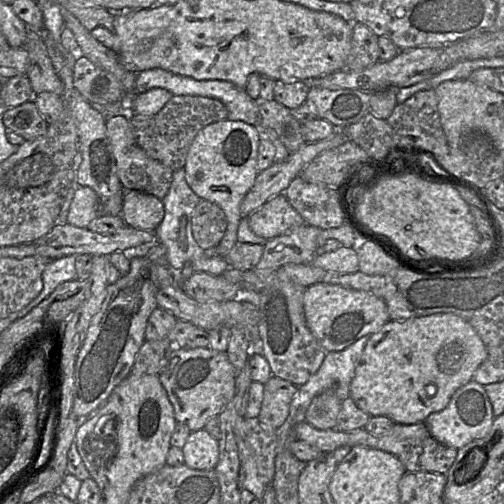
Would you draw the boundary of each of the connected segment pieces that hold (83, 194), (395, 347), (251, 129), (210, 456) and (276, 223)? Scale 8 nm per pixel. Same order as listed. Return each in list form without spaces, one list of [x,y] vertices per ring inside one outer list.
[[[77,186],[65,223],[87,228],[100,214],[101,207],[96,193],[89,187]]]
[[[437,313],[428,316],[409,318],[405,321],[390,320],[381,329],[372,334],[359,359],[355,375],[350,383],[350,396],[355,404],[370,416],[386,416],[395,424],[415,424],[424,422],[428,415],[443,410],[449,403],[454,392],[472,380],[479,365],[486,359],[486,347],[476,330],[463,318],[452,313]]]
[[[226,119],[204,127],[189,148],[184,166],[187,184],[202,200],[217,204],[227,219],[227,230],[220,243],[204,251],[208,257],[225,258],[237,242],[237,230],[242,219],[240,204],[258,174],[257,156],[260,135],[261,130],[253,125]]]
[[[204,429],[191,432],[182,451],[191,469],[214,470],[219,462],[219,442]]]
[[[281,193],[252,212],[248,216],[248,224],[257,236],[271,240],[295,227],[304,225],[305,221]]]

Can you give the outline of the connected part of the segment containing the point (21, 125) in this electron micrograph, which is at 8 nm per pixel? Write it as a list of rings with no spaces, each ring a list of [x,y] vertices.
[[[33,101],[7,109],[2,114],[2,122],[8,132],[18,134],[25,141],[43,136],[48,127]]]

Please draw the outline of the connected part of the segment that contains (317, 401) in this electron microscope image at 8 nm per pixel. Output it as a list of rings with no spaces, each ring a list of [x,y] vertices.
[[[333,390],[322,392],[310,403],[305,421],[319,430],[335,428],[341,410],[341,402]]]

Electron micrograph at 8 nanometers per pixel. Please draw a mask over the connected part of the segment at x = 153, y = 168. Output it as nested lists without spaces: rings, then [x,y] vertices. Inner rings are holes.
[[[118,115],[107,119],[106,130],[116,162],[117,175],[125,191],[145,192],[162,200],[170,188],[173,171],[150,158],[137,144],[130,120],[125,116]]]

